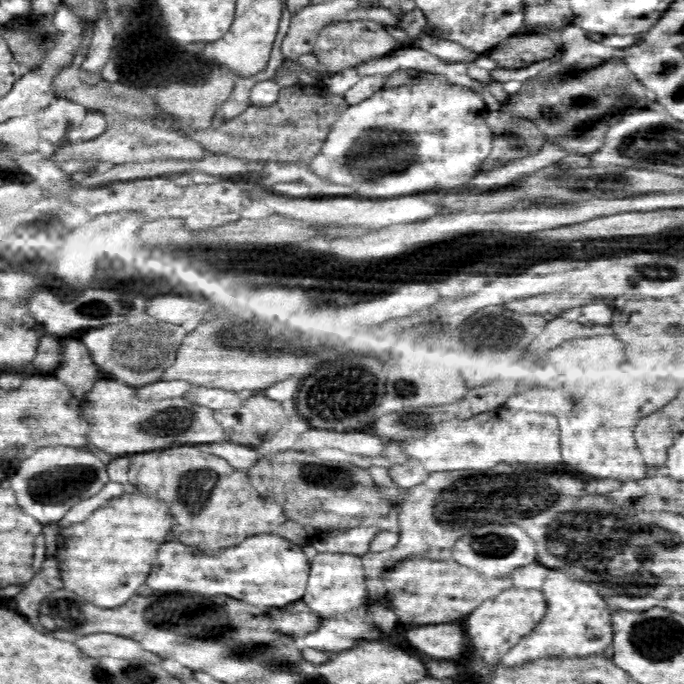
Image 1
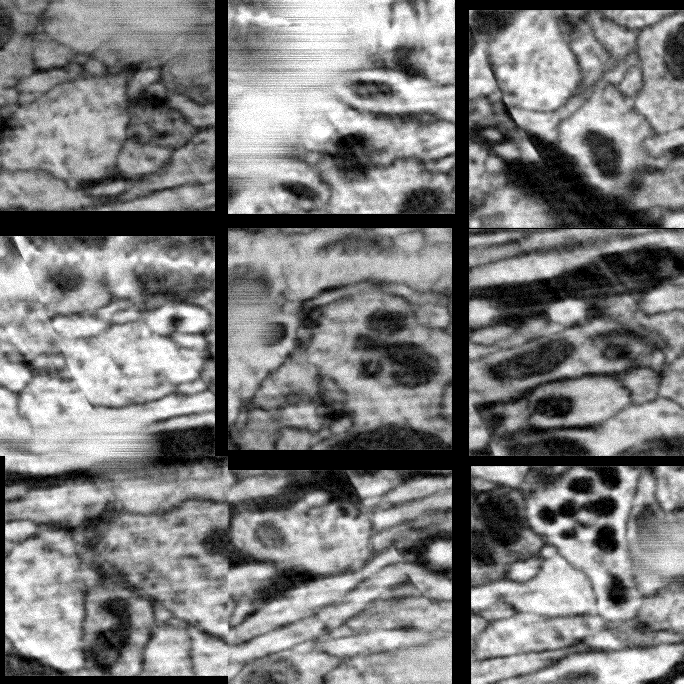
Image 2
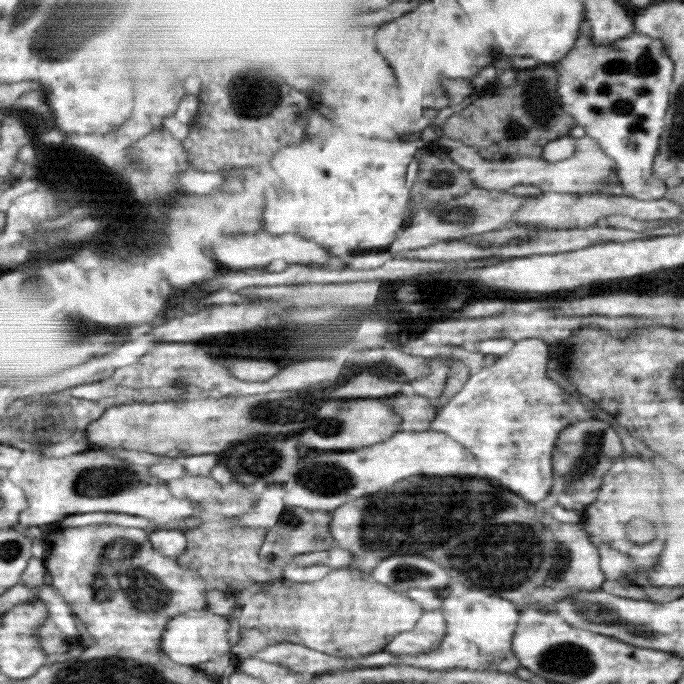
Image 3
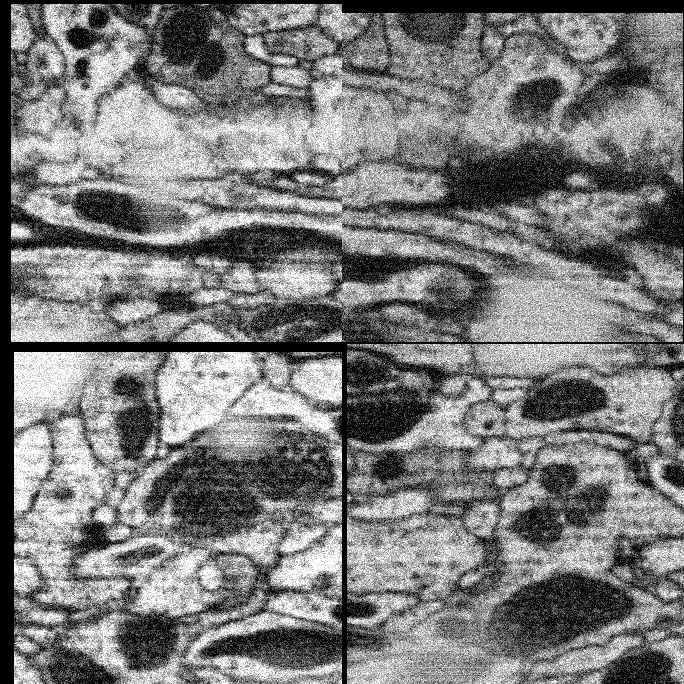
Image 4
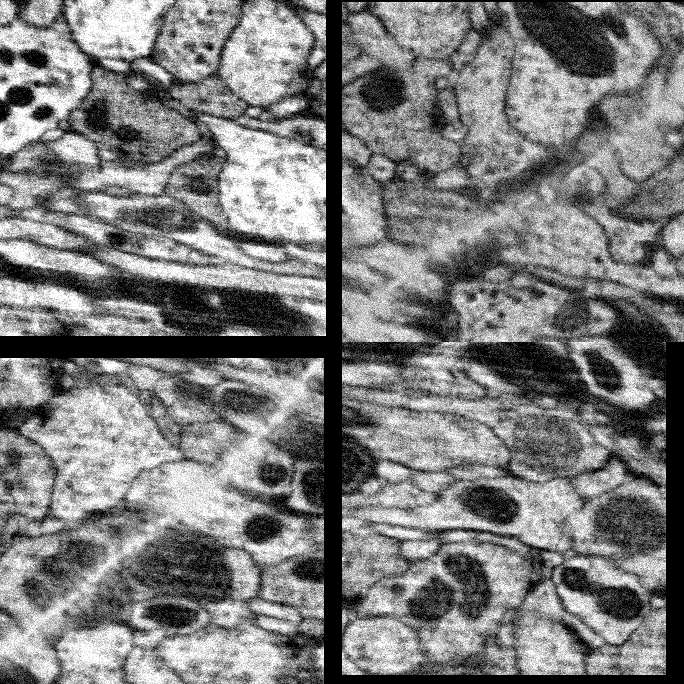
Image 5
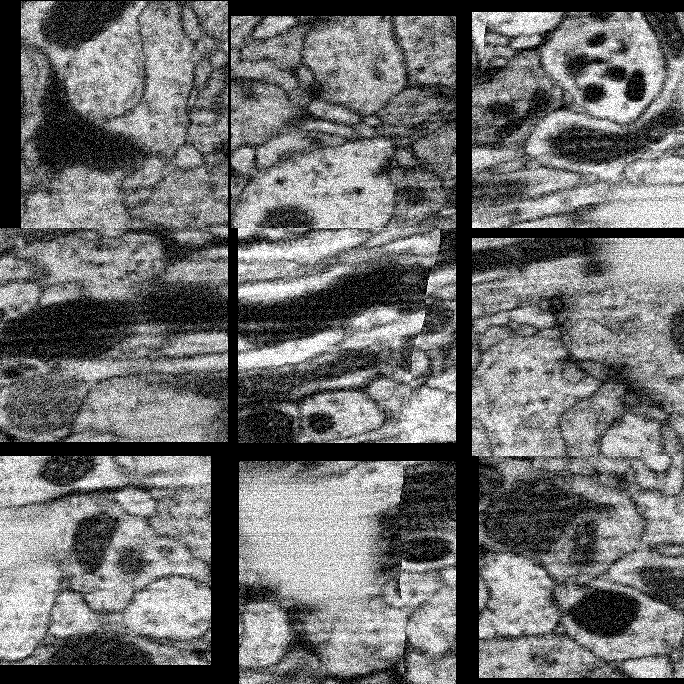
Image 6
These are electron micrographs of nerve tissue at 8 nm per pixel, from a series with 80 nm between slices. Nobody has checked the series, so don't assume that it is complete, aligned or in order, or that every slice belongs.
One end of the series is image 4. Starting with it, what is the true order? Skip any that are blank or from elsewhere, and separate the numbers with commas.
4, 2, 3, 5, 6, 1

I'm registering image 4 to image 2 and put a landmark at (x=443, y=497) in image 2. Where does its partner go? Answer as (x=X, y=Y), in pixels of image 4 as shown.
(x=437, y=228)

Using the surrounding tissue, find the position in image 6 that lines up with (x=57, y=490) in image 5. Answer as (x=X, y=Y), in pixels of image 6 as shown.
(x=560, y=442)

